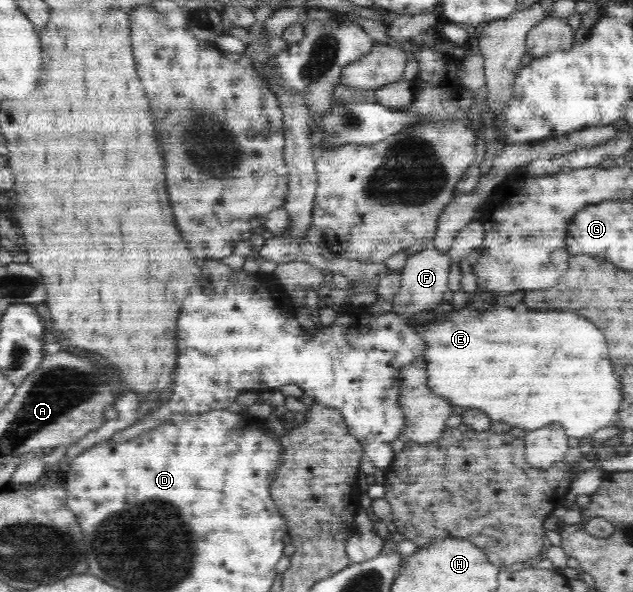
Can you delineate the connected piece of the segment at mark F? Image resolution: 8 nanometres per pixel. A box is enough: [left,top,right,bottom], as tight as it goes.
[393,247,451,318]

